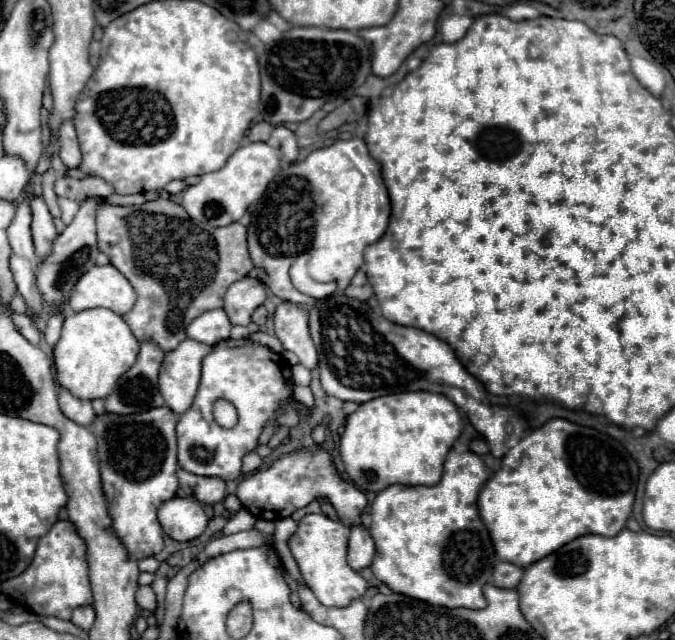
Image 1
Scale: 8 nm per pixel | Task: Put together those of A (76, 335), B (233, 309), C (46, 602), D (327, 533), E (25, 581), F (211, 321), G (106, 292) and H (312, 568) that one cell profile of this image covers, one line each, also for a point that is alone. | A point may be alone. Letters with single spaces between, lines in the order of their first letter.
A
B
C E
D H
F
G

